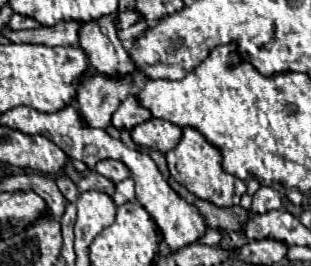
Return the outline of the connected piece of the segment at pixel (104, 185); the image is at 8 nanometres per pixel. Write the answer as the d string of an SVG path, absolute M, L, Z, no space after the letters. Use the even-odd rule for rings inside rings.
M90 170L90 172L84 174L84 178L80 180L78 190L80 190L80 192L86 192L86 190L100 190L100 192L106 192L108 196L114 196L116 186L114 186L114 182L108 180L106 176L102 176L102 174Z

